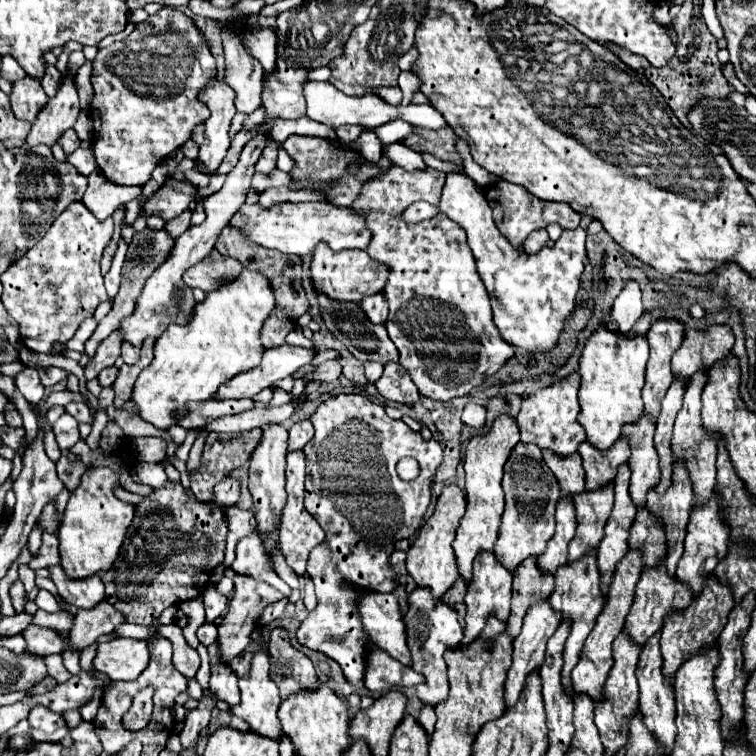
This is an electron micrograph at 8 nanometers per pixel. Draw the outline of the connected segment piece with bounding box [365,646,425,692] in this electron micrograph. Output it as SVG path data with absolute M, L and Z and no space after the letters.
M375 646L369 648L367 672L365 672L365 688L369 692L381 692L381 690L401 688L401 686L417 686L423 682L425 682L423 674L415 672L413 668L401 666L387 652L379 648L375 650Z

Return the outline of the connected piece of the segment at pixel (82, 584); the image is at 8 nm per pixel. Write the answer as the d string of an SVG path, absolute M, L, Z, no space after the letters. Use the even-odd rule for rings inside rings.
M51 566L51 580L55 582L61 598L77 608L95 608L105 600L105 586L99 576L91 576L85 580L71 580L63 574L59 566Z

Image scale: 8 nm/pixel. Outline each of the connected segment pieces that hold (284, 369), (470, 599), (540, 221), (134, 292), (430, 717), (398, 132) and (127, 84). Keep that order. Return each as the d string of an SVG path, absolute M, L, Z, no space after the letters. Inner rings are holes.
M281 344L277 348L265 350L263 358L255 370L239 374L237 378L231 378L231 382L227 382L219 388L217 400L251 398L251 396L259 394L261 390L273 386L277 380L287 378L287 376L295 374L299 368L311 364L315 354L317 354L315 346L303 348L303 346L293 346L293 344Z
M481 552L477 556L473 564L473 582L467 586L465 604L467 604L467 616L465 616L467 626L465 626L465 638L459 642L459 646L469 646L471 642L475 642L481 636L487 618L491 616L507 622L509 604L511 604L511 574L497 562L493 554Z
M501 180L501 198L487 198L487 202L493 208L493 218L495 218L497 228L517 248L521 248L521 242L537 228L547 228L549 224L557 222L565 230L575 230L579 226L579 220L581 220L581 216L569 204L539 200L533 194L529 194L523 186L509 184L505 180Z
M143 230L143 232L137 232L137 234L133 236L133 242L131 242L131 246L129 246L129 252L127 252L127 258L125 258L125 264L123 264L123 270L121 270L121 290L119 290L119 294L117 294L115 300L113 300L113 310L99 322L97 330L93 332L93 336L91 336L91 338L87 340L87 344L85 344L85 354L87 354L89 360L95 356L97 346L101 344L101 340L105 340L115 328L119 328L119 322L121 322L125 316L129 316L129 314L133 312L135 300L139 298L139 294L141 294L141 290L143 290L143 286L145 286L145 282L147 282L147 278L149 278L149 276L153 274L153 270L167 258L167 254L171 252L171 246L173 246L173 244L175 244L175 242L171 240L171 236L169 236L165 230L159 230L159 232Z
M425 706L421 708L419 724L423 724L423 726L425 726L427 734L431 734L431 732L435 730L435 712L433 712L433 708L425 708Z
M401 119L383 124L383 126L379 126L379 128L373 128L373 132L375 132L377 138L381 140L381 144L395 144L395 142L403 140L403 138L412 131L413 126Z
M161 8L155 16L137 24L125 40L99 48L91 72L95 94L89 112L95 128L93 150L101 174L121 186L143 186L155 166L181 148L191 138L193 128L211 116L197 96L215 76L215 58L195 30L193 20L173 8ZM159 32L177 32L181 38L147 38ZM151 60L157 68L151 68Z

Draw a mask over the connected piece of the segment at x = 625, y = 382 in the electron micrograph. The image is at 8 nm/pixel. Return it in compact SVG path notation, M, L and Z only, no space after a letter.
M599 328L585 344L581 362L579 362L579 374L581 374L581 386L579 386L579 404L581 412L577 416L577 422L583 426L587 434L587 442L595 446L597 450L605 452L609 450L621 436L621 428L625 424L637 422L643 416L643 400L641 390L645 384L645 364L649 358L649 344L645 338L629 338L621 334L613 334L607 328Z

